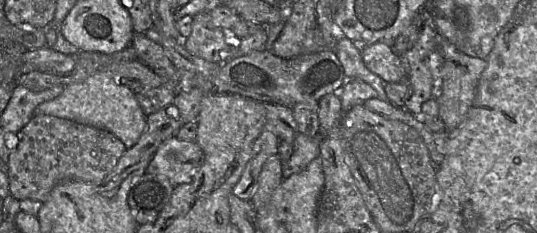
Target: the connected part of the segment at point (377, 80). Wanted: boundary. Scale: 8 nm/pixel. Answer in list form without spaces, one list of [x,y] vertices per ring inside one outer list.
[[[339,35],[337,42],[335,44],[334,52],[337,55],[345,74],[347,80],[349,79],[359,79],[369,84],[377,93],[377,98],[382,101],[388,102],[388,98],[385,92],[385,84],[379,76],[371,72],[364,64],[361,55],[361,47],[365,45],[356,44],[354,41],[346,38],[343,35]]]

